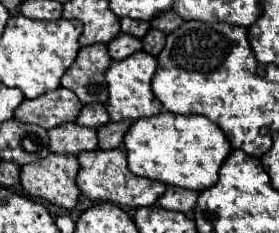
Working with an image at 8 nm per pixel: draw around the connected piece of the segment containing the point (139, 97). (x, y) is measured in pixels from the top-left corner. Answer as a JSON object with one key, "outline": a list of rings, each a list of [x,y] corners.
{"outline":[[[139,50],[133,56],[127,56],[125,60],[111,62],[111,66],[105,70],[105,82],[107,82],[107,90],[109,90],[109,100],[107,100],[105,108],[113,122],[123,120],[123,118],[137,120],[143,116],[155,116],[163,110],[161,102],[151,92],[151,76],[153,76],[155,68],[157,68],[157,58],[147,54],[145,50]]]}

